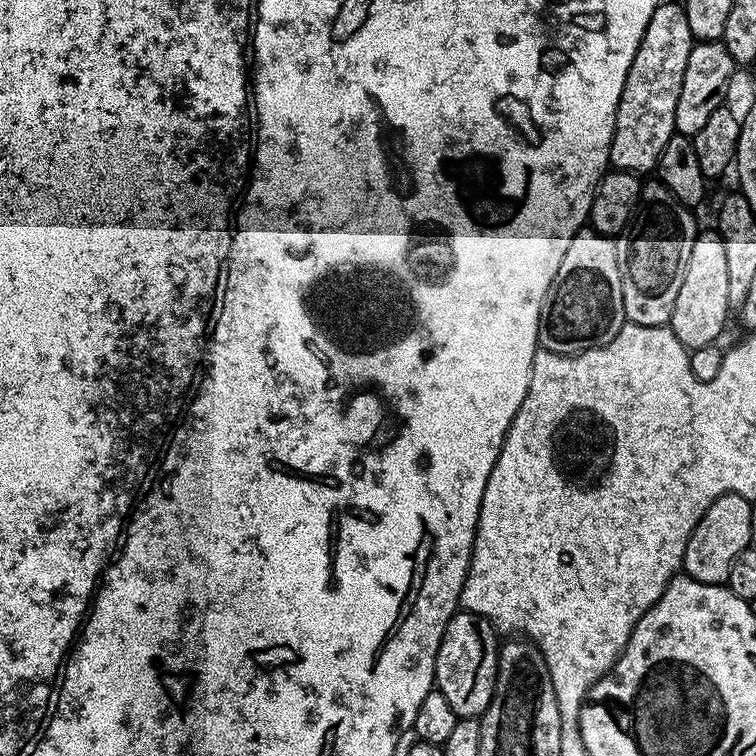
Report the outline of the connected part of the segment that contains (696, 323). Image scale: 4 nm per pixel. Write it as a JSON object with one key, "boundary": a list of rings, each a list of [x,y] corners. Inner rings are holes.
{"boundary":[[[701,231],[697,235],[694,247],[690,249],[690,258],[686,258],[686,274],[682,274],[682,286],[678,289],[678,298],[674,298],[674,310],[670,327],[686,349],[701,348],[717,343],[724,332],[724,323],[728,320],[730,309],[728,295],[730,289],[726,283],[726,246],[719,231]]]}

